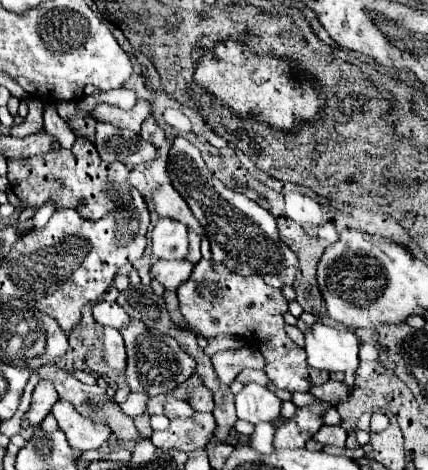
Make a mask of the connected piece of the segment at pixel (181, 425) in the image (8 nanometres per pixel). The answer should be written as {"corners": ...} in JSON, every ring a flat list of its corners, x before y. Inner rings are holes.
{"corners":[[200,412,194,418,172,420,168,430,152,434,152,442,162,450,182,450,186,454,192,454,194,450,208,444,214,428,214,416]]}

